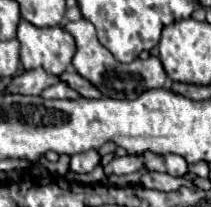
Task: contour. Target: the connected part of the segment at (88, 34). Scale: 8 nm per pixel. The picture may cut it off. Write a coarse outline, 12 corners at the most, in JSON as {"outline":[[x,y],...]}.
{"outline":[[88,20],[64,26],[72,66],[106,98],[134,100],[164,88],[156,56],[118,62]]}

